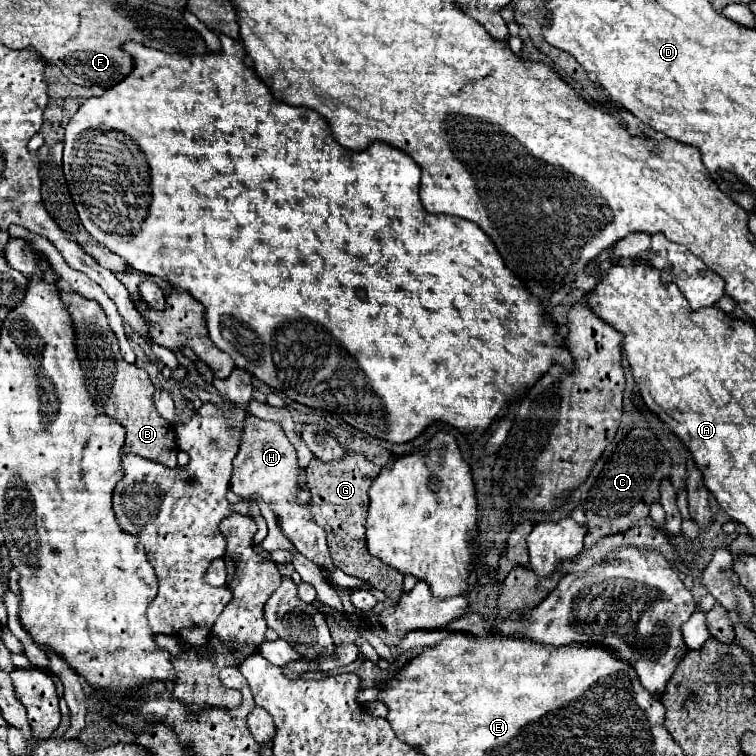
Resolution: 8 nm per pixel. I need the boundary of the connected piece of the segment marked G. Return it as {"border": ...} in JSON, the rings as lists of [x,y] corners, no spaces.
{"border":[[[346,451],[346,455],[338,461],[324,463],[320,459],[312,459],[306,477],[308,477],[308,489],[312,493],[312,515],[316,517],[316,523],[320,523],[328,533],[328,543],[332,549],[332,559],[338,569],[342,569],[346,575],[364,579],[372,583],[378,591],[386,593],[388,599],[398,599],[402,593],[402,579],[404,575],[370,555],[366,549],[364,539],[364,523],[366,523],[366,511],[368,511],[368,487],[380,467],[372,461],[368,461],[364,455],[356,451]]]}

